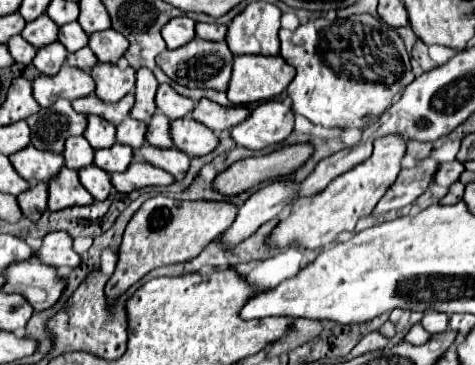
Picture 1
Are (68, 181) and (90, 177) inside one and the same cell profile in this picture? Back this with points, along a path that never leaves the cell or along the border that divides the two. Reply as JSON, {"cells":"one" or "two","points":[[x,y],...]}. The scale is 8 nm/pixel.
{"cells":"two","points":[[78,171],[79,180],[81,181],[81,184],[87,189],[87,192],[89,192],[89,194],[91,194],[91,196],[95,198],[96,201]]}

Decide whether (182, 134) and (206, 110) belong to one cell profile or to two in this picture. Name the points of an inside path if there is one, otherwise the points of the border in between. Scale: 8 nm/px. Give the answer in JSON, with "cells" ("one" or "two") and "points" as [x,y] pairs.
{"cells":"two","points":[[191,115],[195,120],[197,120],[197,122],[204,124],[207,128],[213,130],[213,132],[219,134]]}

